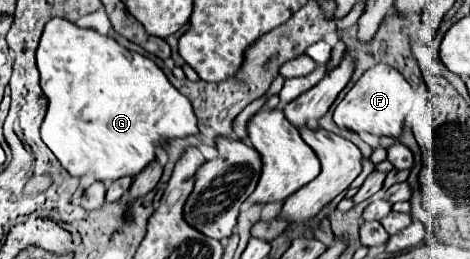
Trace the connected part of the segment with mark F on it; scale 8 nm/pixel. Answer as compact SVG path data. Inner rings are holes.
M377 64L369 68L365 76L361 76L361 80L347 92L343 102L339 102L333 120L339 128L347 128L351 132L369 132L377 136L399 138L405 114L409 112L411 98L413 98L413 88L409 86L409 82L395 68Z

